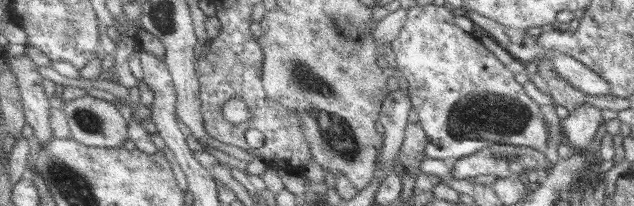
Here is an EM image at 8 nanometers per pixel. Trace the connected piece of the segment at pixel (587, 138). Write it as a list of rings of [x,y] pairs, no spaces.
[[[591,104],[575,108],[561,121],[564,142],[568,143],[573,151],[585,151],[591,146],[603,121],[601,110]]]

